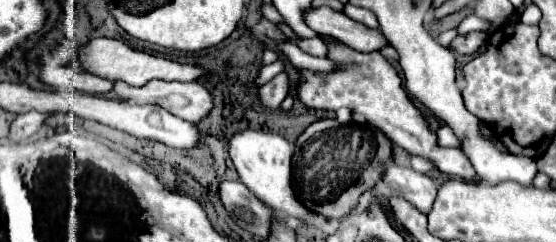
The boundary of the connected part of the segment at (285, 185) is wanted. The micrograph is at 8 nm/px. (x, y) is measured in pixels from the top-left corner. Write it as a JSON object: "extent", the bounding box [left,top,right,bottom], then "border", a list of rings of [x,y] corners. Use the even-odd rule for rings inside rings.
{"extent":[229,130,315,220],"border":[[[245,130],[241,134],[231,136],[229,140],[229,154],[231,160],[239,172],[241,182],[271,210],[277,210],[283,216],[293,216],[299,220],[305,220],[309,216],[315,216],[305,204],[301,206],[301,200],[297,198],[293,186],[291,186],[291,156],[293,148],[291,144],[271,132],[259,132],[259,130]]]}

